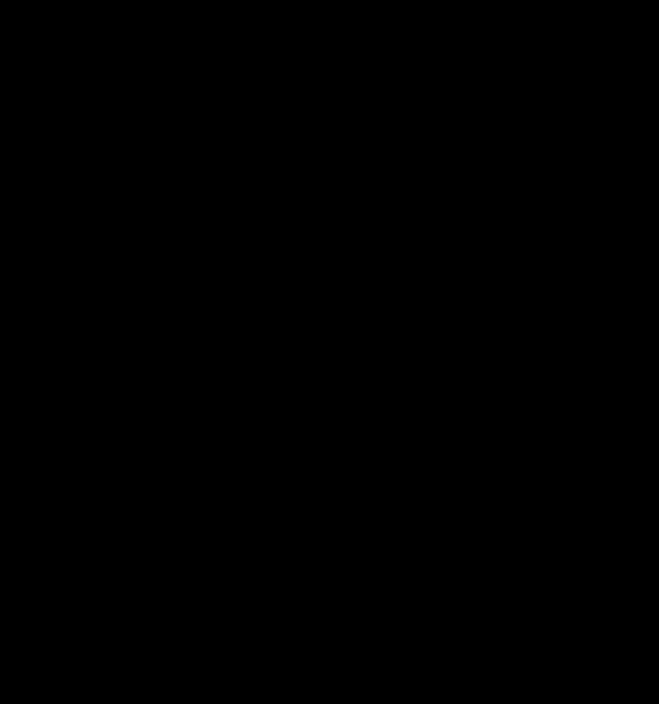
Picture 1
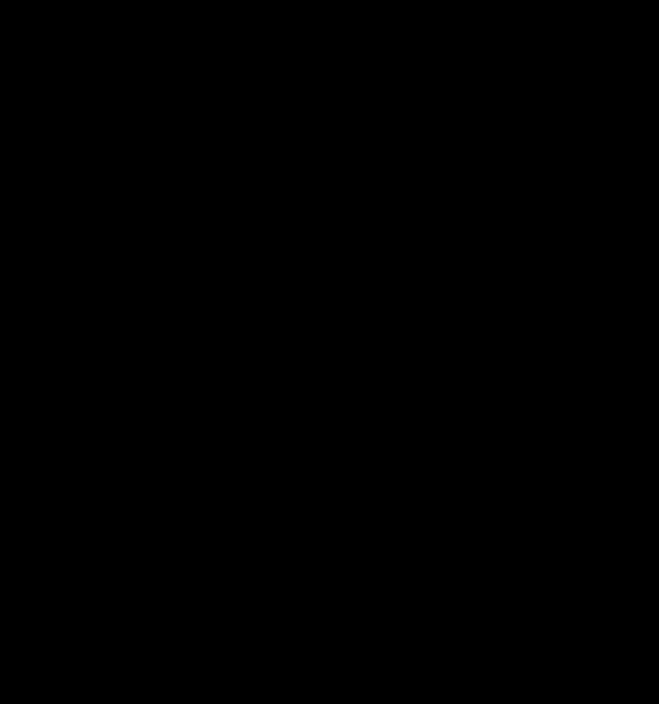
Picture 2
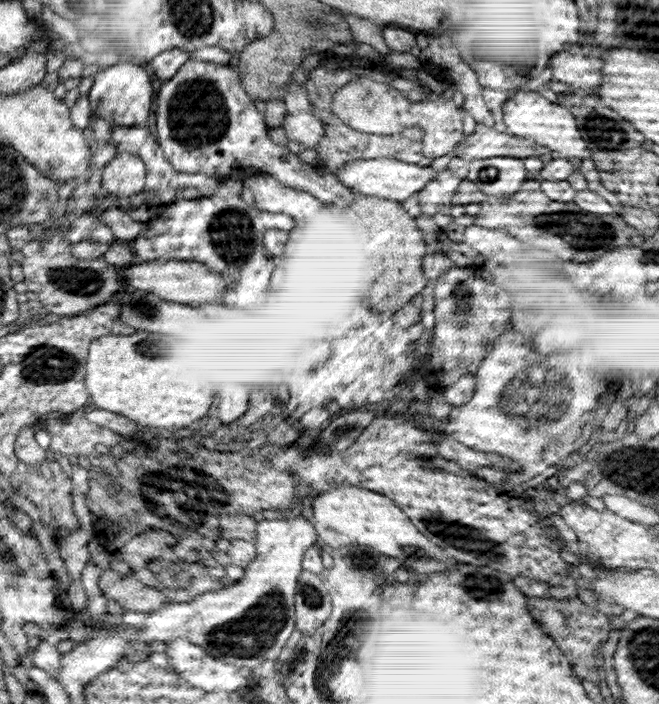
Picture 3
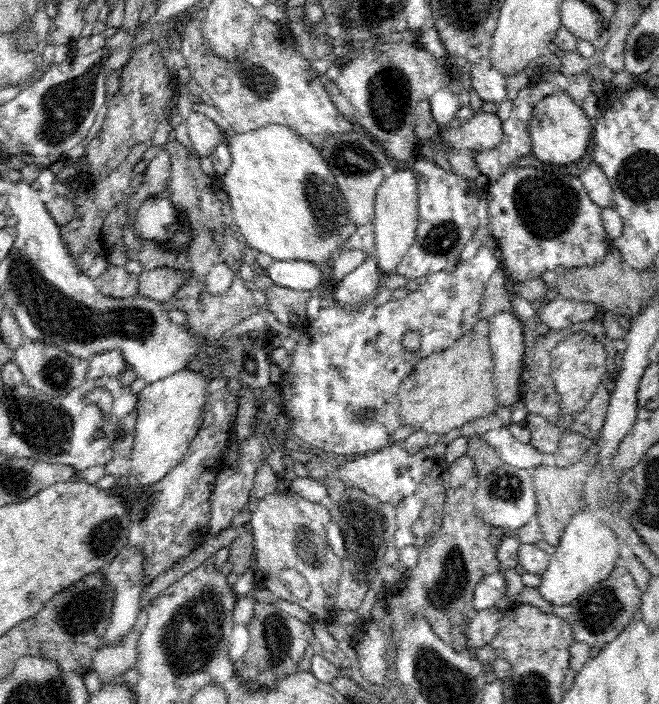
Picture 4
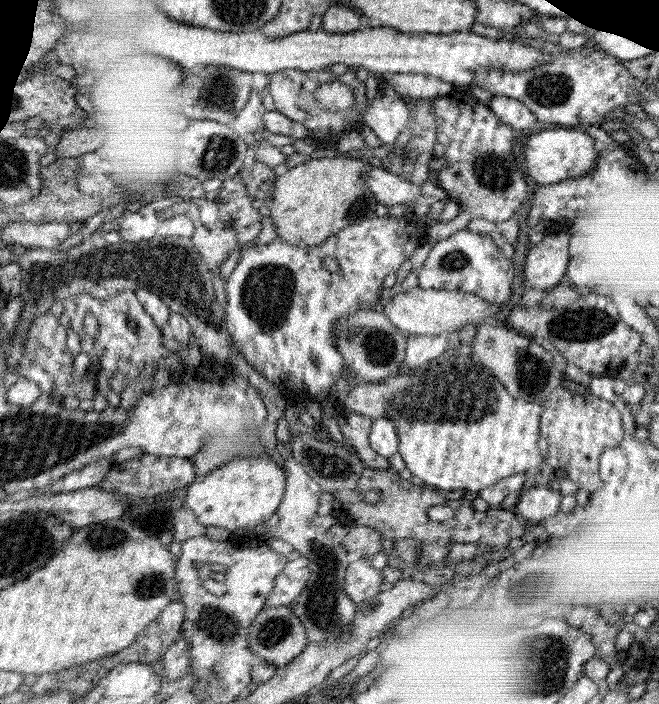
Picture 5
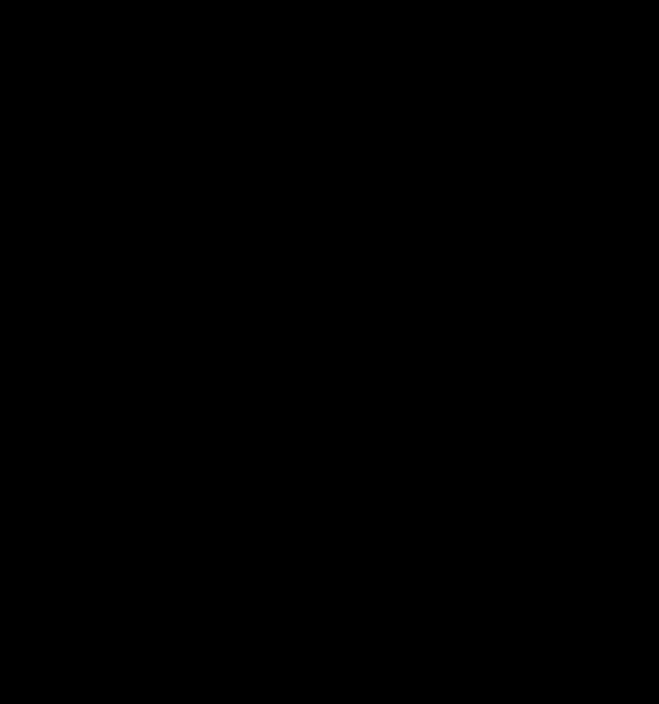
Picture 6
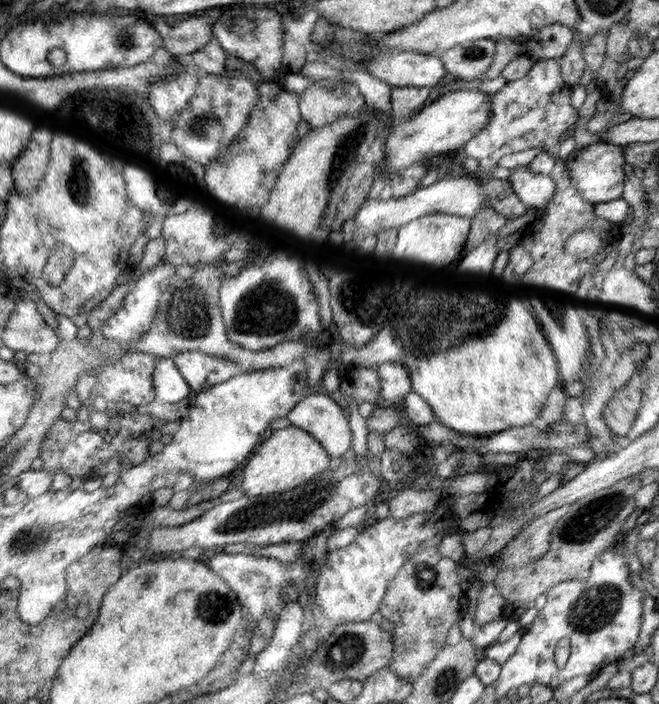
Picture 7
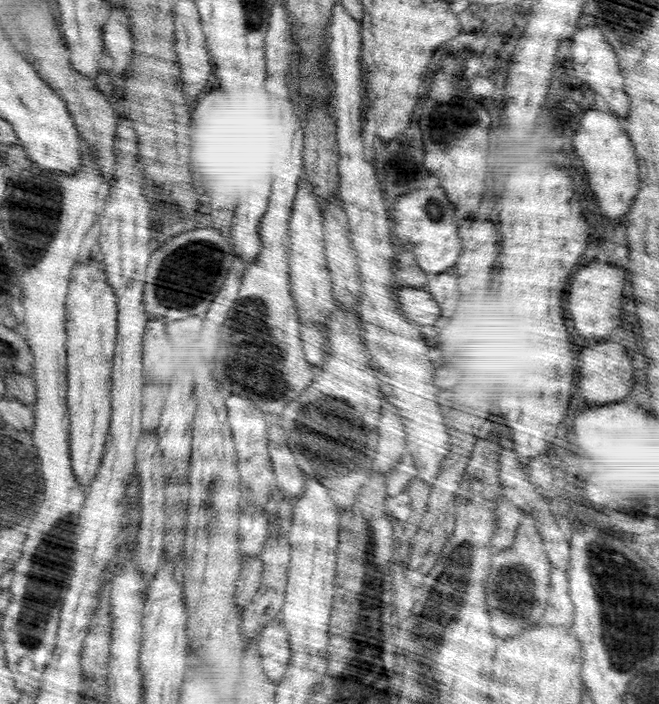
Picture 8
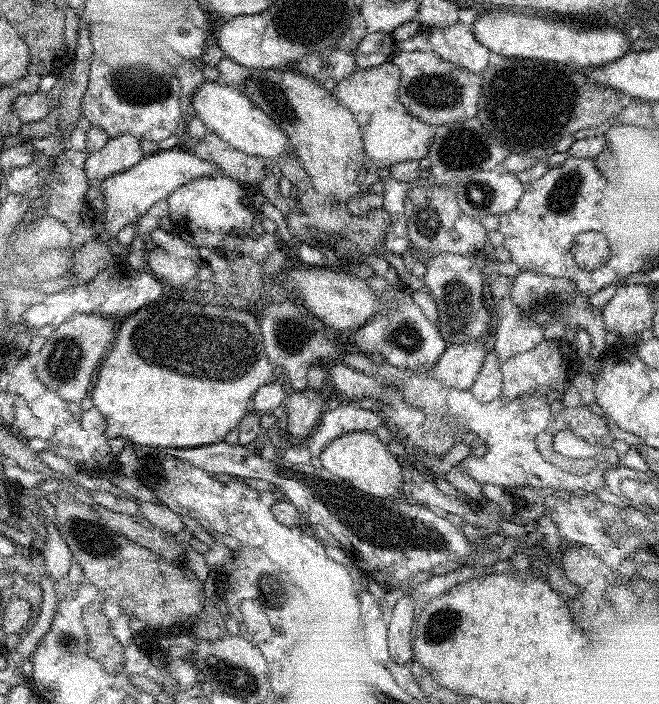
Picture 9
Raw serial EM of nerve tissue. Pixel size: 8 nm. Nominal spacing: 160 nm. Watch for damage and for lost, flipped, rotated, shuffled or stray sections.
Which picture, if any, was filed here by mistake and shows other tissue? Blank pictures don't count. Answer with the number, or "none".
8

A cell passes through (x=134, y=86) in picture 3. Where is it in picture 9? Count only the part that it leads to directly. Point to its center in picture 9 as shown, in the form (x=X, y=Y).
(x=227, y=111)

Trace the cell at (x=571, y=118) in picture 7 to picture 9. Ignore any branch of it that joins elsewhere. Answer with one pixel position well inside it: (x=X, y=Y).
(x=132, y=89)

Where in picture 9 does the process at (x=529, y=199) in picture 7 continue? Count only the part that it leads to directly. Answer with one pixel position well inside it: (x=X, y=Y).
(x=120, y=154)

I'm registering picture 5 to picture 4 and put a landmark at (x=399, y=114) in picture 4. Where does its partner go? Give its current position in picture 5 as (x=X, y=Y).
(x=570, y=319)

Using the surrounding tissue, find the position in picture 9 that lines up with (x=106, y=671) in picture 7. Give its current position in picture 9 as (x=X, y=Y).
(x=551, y=673)

